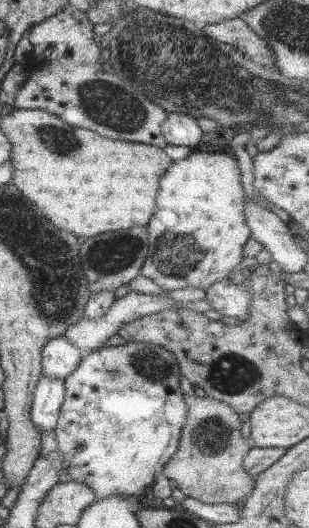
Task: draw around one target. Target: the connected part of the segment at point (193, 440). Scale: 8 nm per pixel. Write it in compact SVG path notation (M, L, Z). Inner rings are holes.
M184 396L188 409L186 424L181 432L177 453L164 467L162 474L177 482L176 487L186 498L207 504L237 504L247 500L253 492L253 476L242 468L244 459L254 447L241 434L239 414L225 402L208 397Z

